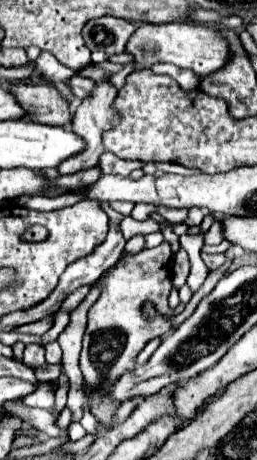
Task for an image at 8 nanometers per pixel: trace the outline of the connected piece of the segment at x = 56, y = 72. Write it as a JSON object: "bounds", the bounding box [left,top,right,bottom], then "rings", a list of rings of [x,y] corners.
{"bounds":[36,50,74,96],"rings":[[[42,50],[42,54],[38,56],[36,60],[36,66],[40,70],[40,74],[44,74],[42,78],[46,78],[50,84],[54,84],[56,90],[60,90],[62,96],[68,96],[70,94],[70,88],[66,86],[66,78],[74,76],[74,70],[66,68],[64,64],[60,64],[50,52]]]}

